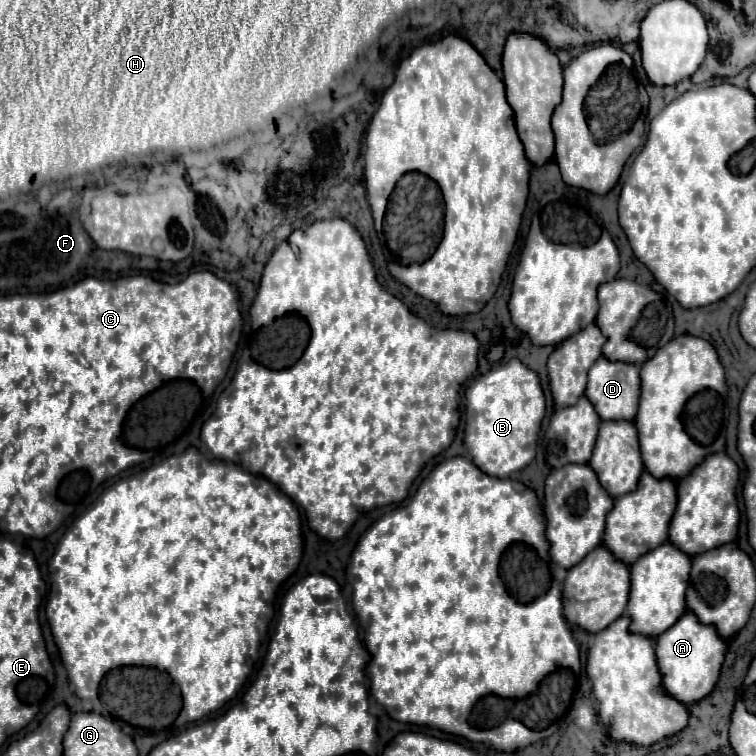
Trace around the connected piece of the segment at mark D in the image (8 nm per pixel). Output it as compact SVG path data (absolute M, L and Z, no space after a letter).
M601 356L589 370L585 396L591 400L601 420L633 420L637 414L637 404L641 396L639 366L605 360L605 356Z

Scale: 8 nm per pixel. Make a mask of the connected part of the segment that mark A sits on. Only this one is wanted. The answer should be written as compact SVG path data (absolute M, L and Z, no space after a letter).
M685 612L677 624L657 636L657 662L663 676L665 690L683 704L693 704L705 698L719 680L721 664L725 660L727 642L711 624L701 624L693 612Z

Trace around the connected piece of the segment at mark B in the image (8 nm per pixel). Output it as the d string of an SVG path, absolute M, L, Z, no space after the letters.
M511 358L479 376L465 390L465 398L465 446L473 462L489 476L499 478L507 478L511 472L525 468L535 458L541 420L545 416L545 394L539 374L527 368L519 358Z

